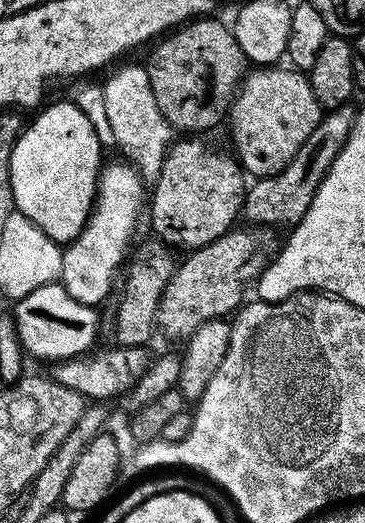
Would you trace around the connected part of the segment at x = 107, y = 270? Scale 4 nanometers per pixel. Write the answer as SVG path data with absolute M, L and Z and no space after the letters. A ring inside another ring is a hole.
M127 162L119 163L105 163L101 167L96 186L96 203L92 205L92 213L88 216L86 226L80 231L78 238L63 249L59 283L64 286L70 298L91 306L99 306L107 298L116 271L118 276L125 263L126 253L129 251L128 239L131 238L132 227L140 216L140 207L143 204L145 207L146 204L146 184L140 173Z

